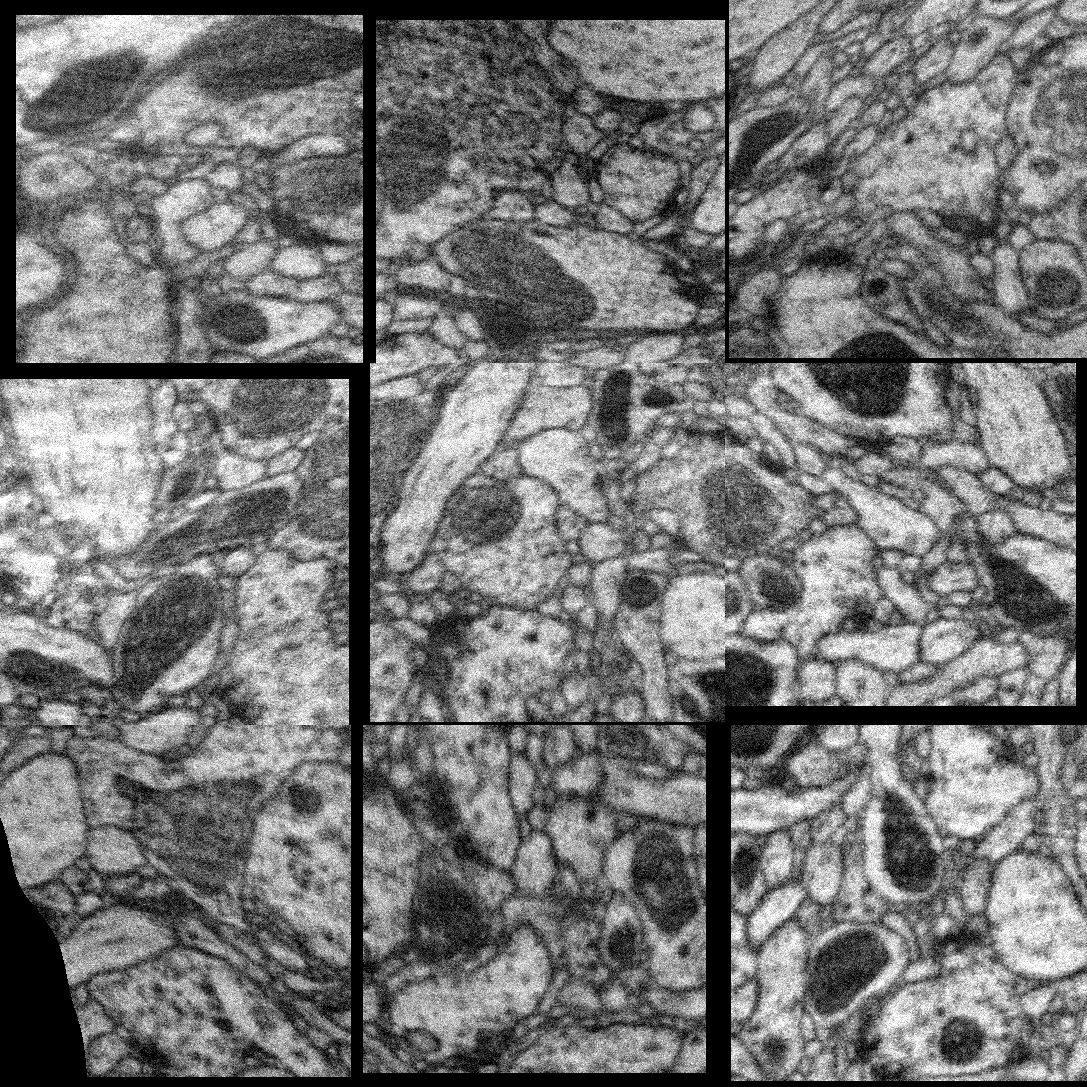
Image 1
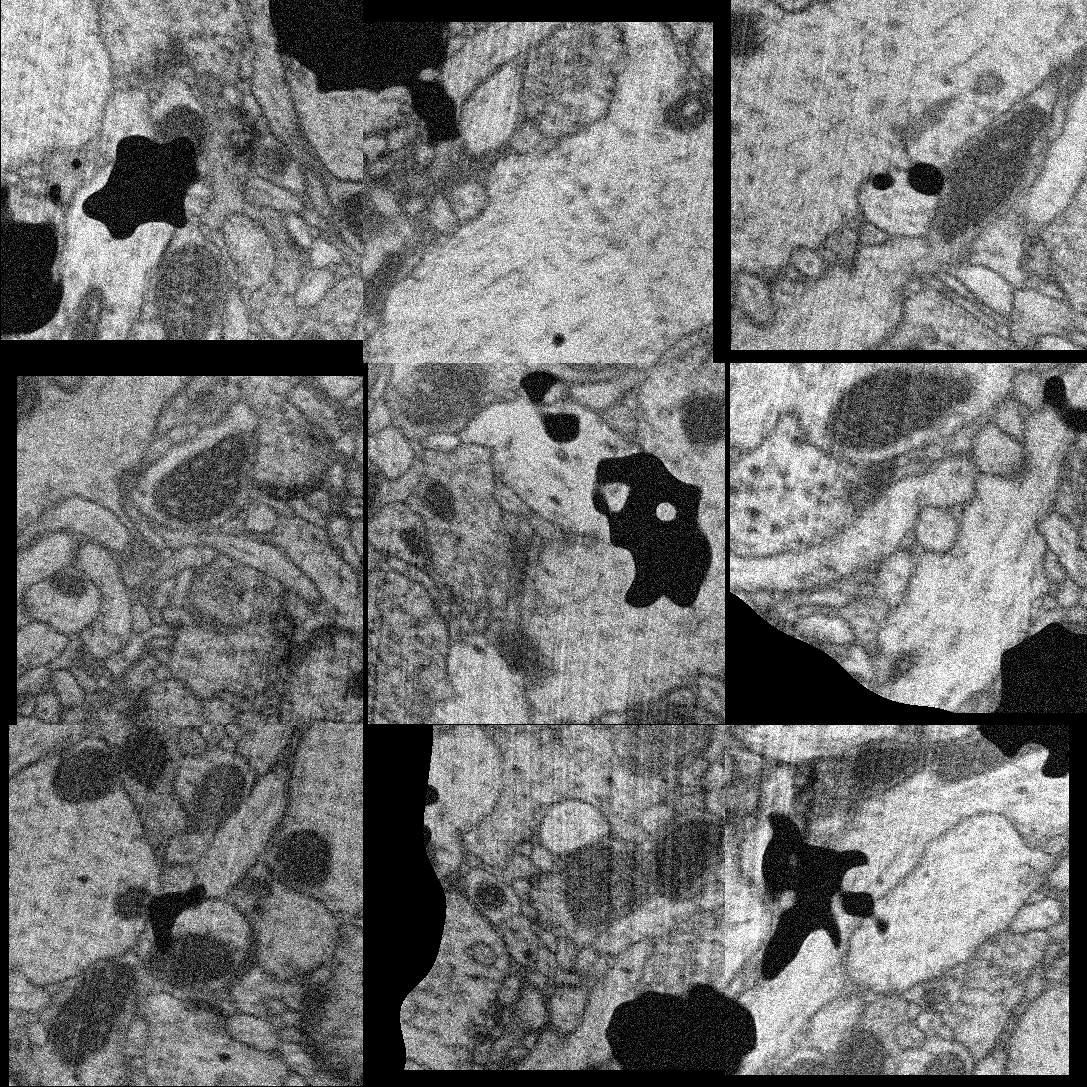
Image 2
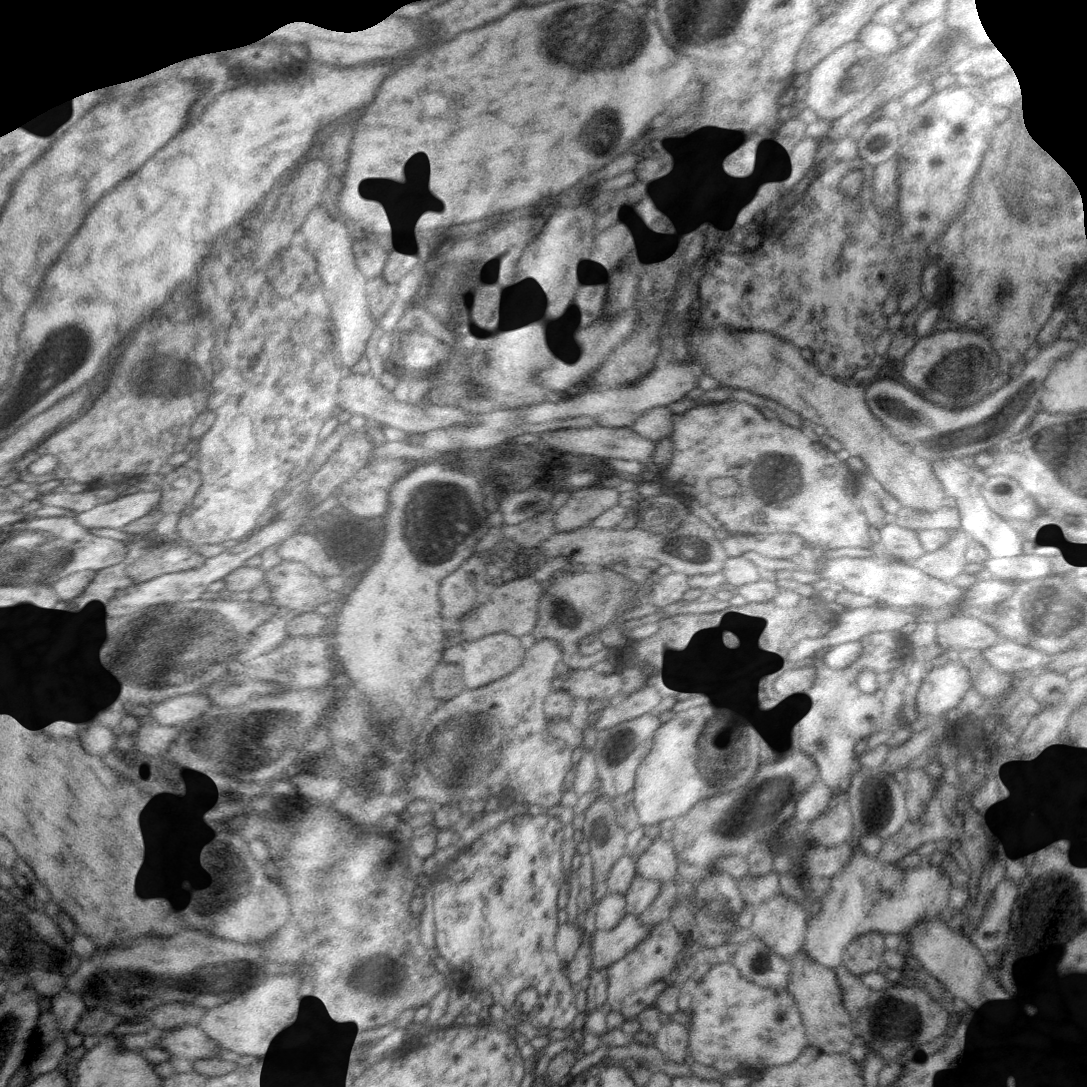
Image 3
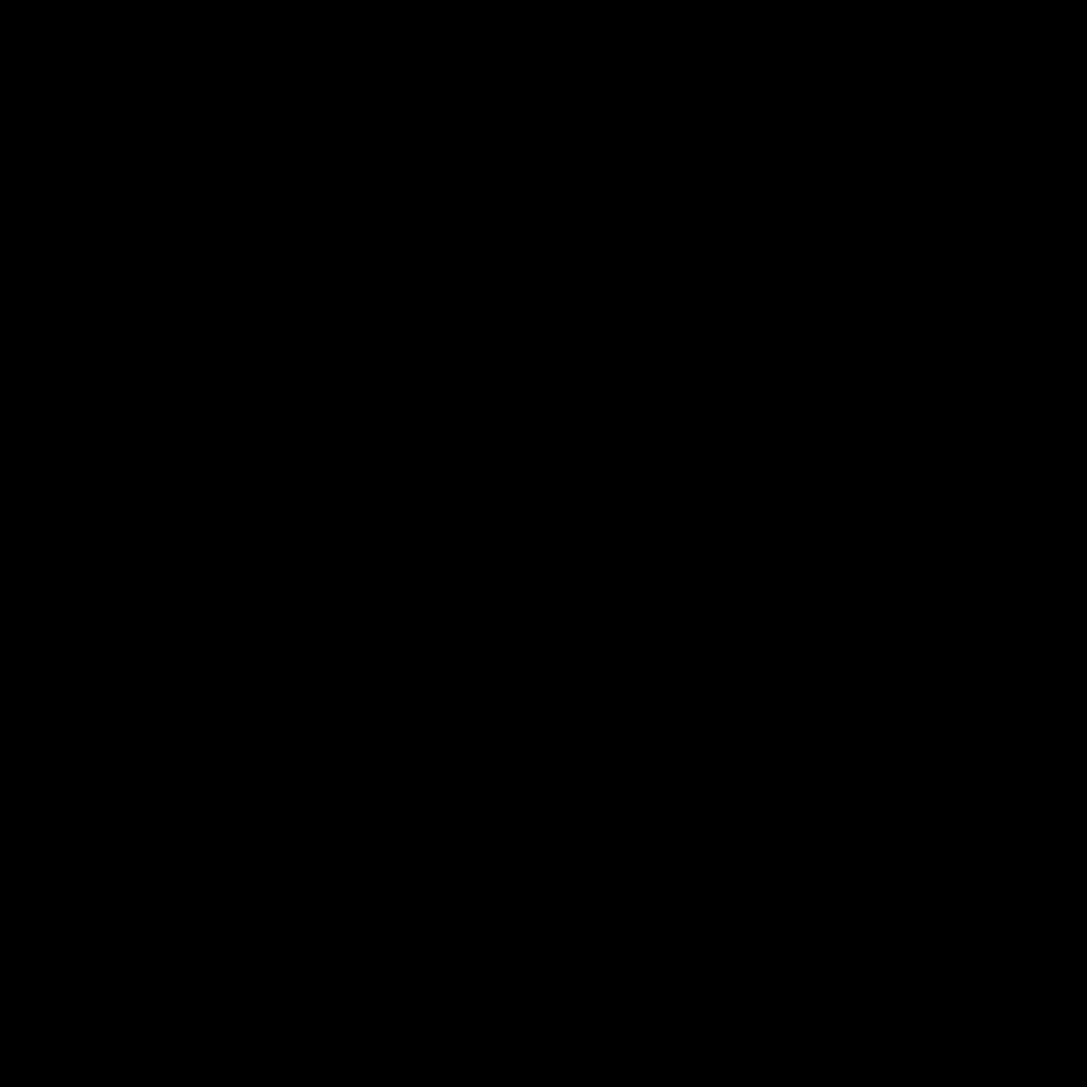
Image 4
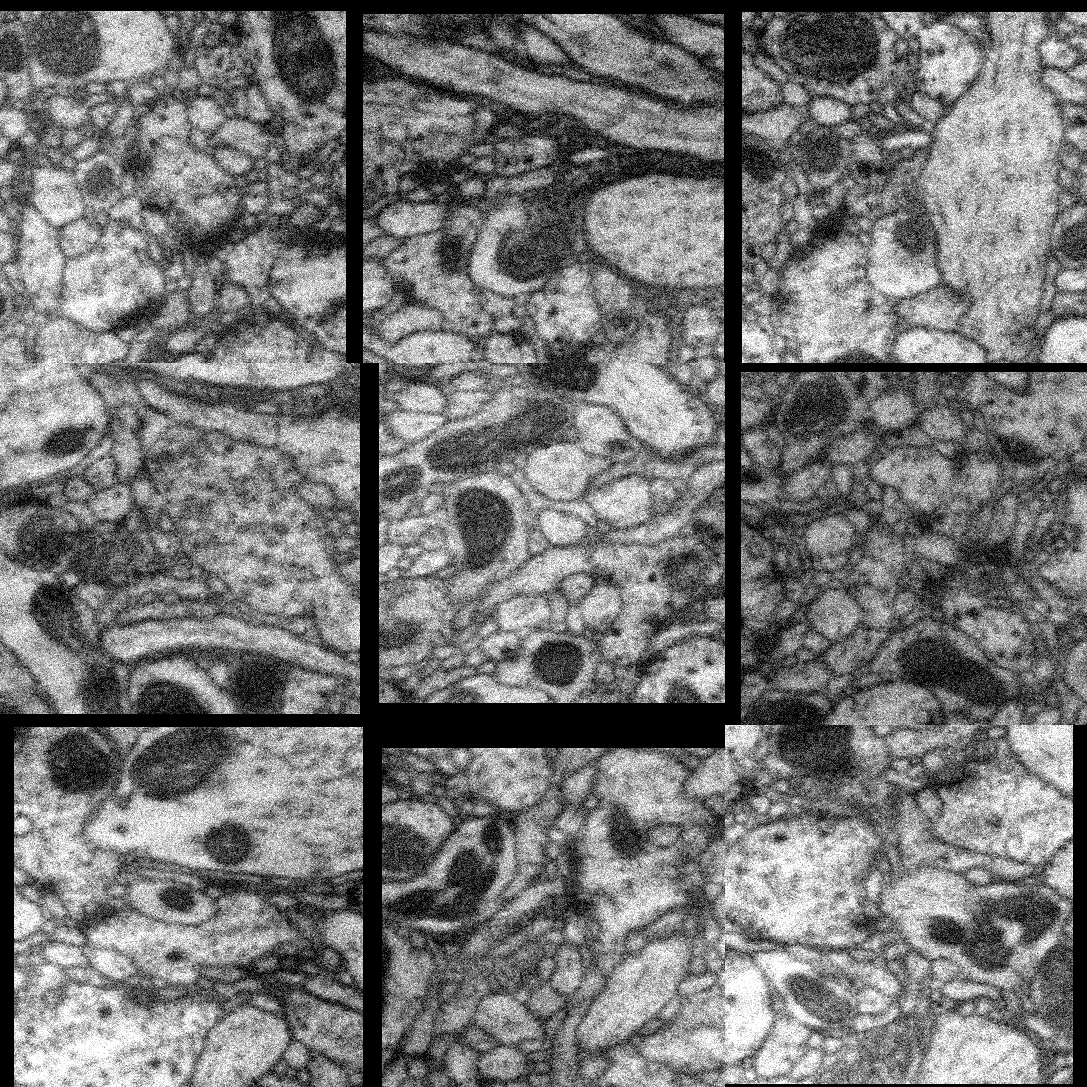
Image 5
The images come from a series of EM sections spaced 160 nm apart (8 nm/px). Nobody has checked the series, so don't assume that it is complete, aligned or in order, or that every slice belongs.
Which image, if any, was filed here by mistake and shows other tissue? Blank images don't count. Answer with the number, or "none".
2

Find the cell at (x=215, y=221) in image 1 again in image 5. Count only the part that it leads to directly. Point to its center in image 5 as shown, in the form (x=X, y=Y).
(x=403, y=220)

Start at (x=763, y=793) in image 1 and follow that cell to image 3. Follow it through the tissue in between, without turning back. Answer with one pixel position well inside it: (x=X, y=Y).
(x=603, y=950)

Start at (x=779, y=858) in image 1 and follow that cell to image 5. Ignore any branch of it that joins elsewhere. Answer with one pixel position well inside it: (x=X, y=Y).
(x=54, y=192)

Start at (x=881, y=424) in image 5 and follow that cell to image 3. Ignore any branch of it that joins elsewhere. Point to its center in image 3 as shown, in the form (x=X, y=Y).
(x=957, y=632)

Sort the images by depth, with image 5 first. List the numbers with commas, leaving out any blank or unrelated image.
5, 3, 1

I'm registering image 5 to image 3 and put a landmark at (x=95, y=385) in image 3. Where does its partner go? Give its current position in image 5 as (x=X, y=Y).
(x=426, y=65)

